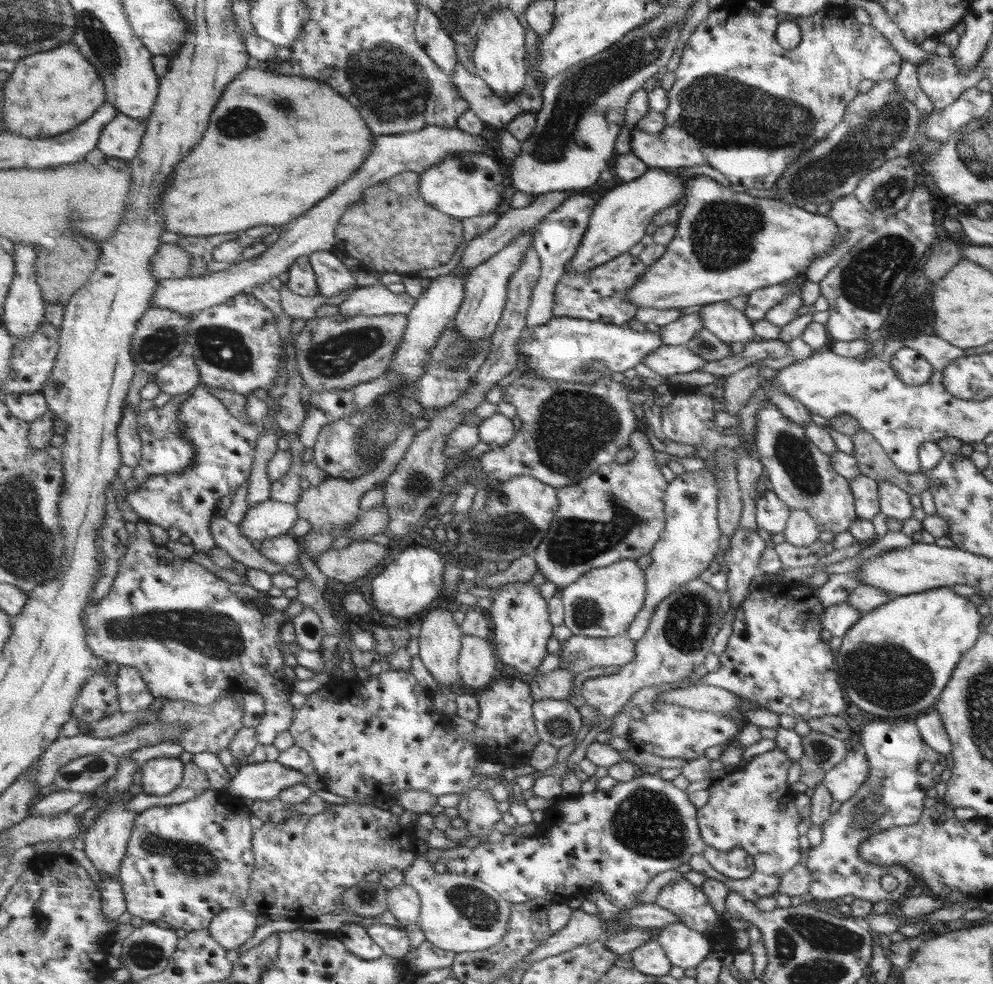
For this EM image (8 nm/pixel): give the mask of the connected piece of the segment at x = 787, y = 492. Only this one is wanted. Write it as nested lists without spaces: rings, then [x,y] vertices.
[[[767,404],[757,412],[757,434],[755,434],[755,452],[757,460],[767,470],[767,478],[771,484],[771,492],[787,504],[787,510],[805,512],[819,534],[833,532],[841,534],[853,526],[855,520],[855,504],[853,494],[849,490],[849,480],[837,474],[831,464],[831,456],[821,452],[807,436],[801,426],[791,422],[781,410]]]

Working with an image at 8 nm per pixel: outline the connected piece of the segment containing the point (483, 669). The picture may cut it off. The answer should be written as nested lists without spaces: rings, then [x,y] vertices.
[[[463,636],[463,646],[459,650],[463,684],[471,688],[489,688],[495,682],[497,660],[491,644],[481,636]]]

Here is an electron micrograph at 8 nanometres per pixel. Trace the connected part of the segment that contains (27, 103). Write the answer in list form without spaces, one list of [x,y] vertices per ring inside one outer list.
[[[73,42],[19,60],[17,70],[3,90],[3,114],[9,122],[11,134],[29,138],[47,138],[69,132],[71,128],[89,122],[89,118],[93,118],[93,114],[97,114],[97,110],[109,100],[109,90],[101,72],[97,72],[97,68],[85,58],[85,52]]]

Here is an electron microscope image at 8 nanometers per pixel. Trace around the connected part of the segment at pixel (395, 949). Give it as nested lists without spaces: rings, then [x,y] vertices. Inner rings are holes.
[[[371,924],[367,928],[369,936],[385,950],[387,956],[393,956],[393,958],[407,958],[411,954],[411,946],[409,946],[409,936],[405,932],[405,928],[395,928],[395,926],[389,926],[389,924]]]

